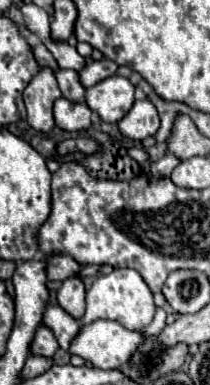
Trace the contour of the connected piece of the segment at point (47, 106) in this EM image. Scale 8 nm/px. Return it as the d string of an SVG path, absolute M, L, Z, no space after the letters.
M51 69L39 71L23 91L25 107L27 107L27 123L37 131L51 131L55 127L53 121L53 103L61 97L57 79Z

